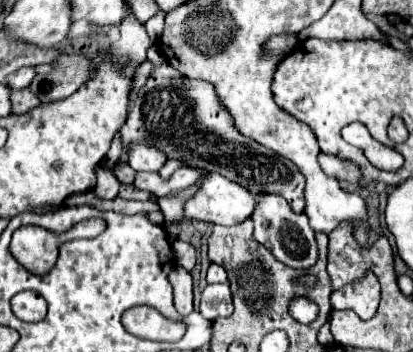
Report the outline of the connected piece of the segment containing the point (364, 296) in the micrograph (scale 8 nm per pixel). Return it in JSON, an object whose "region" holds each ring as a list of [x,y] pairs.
{"region":[[[368,273],[356,285],[346,285],[332,293],[334,309],[352,309],[364,321],[375,316],[379,302],[380,283],[374,273]]]}

